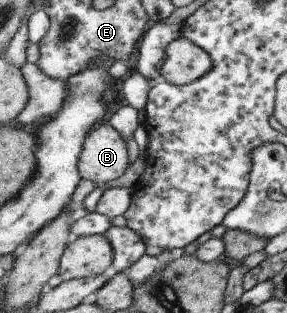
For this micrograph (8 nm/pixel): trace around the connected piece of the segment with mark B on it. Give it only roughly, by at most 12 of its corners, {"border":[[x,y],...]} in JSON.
{"border":[[109,124],[89,132],[79,177],[107,186],[131,163],[131,149]]}

